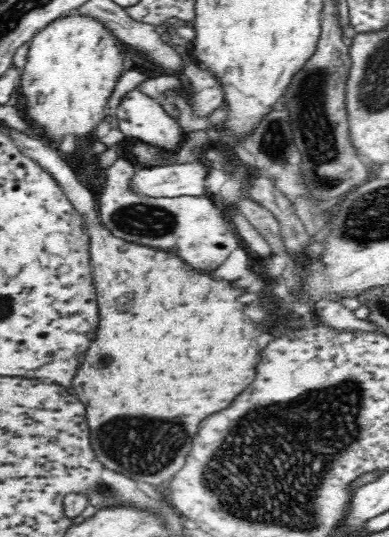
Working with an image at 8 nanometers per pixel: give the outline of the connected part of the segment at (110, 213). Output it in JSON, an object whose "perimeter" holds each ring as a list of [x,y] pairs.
{"perimeter":[[[119,157],[106,171],[104,191],[100,195],[98,206],[94,208],[99,212],[101,223],[114,233],[115,237],[174,251],[187,262],[187,265],[192,265],[195,269],[214,269],[222,265],[234,249],[238,249],[240,241],[234,229],[226,222],[224,212],[214,204],[212,195],[140,195],[138,190],[132,190],[130,186],[136,169],[137,167],[128,160]]]}

